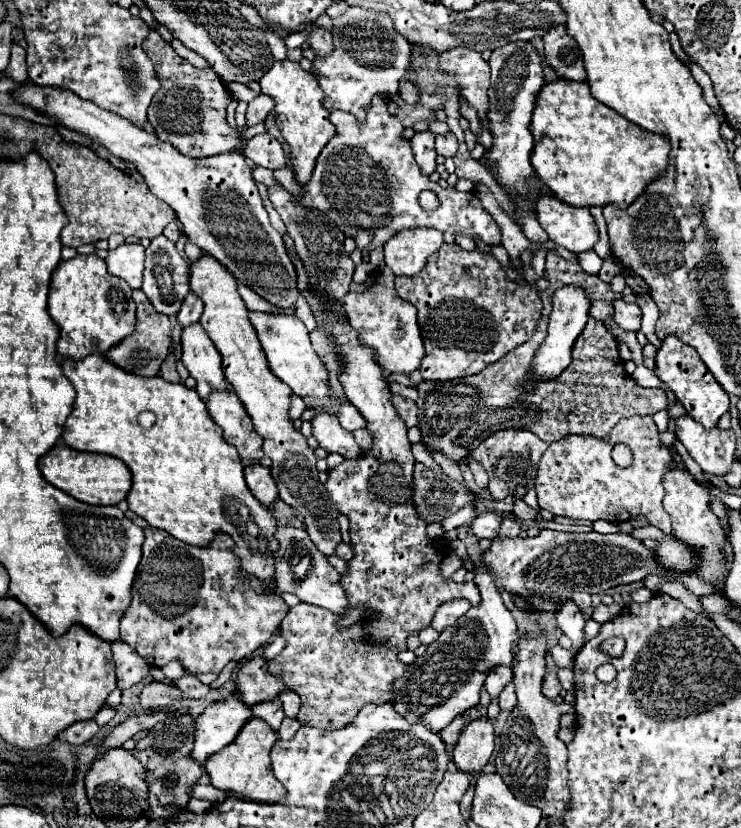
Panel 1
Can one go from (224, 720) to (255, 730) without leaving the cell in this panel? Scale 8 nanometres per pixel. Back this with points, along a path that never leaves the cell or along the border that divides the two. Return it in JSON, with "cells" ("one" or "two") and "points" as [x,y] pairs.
{"cells":"two","points":[[204,767],[208,757],[211,757],[214,753],[219,753],[224,747],[231,745],[232,741],[235,741],[236,735],[253,716]]}

